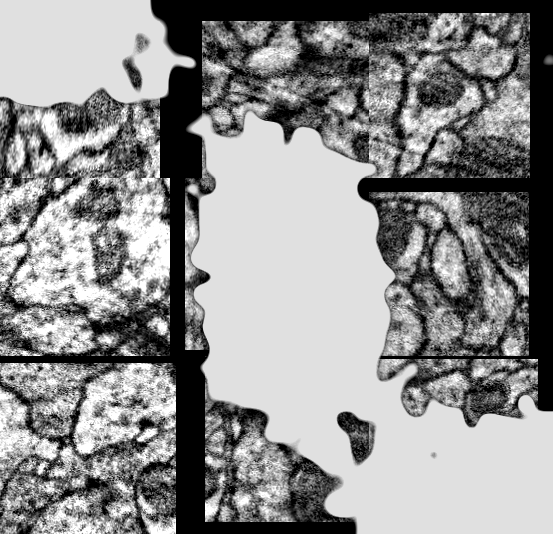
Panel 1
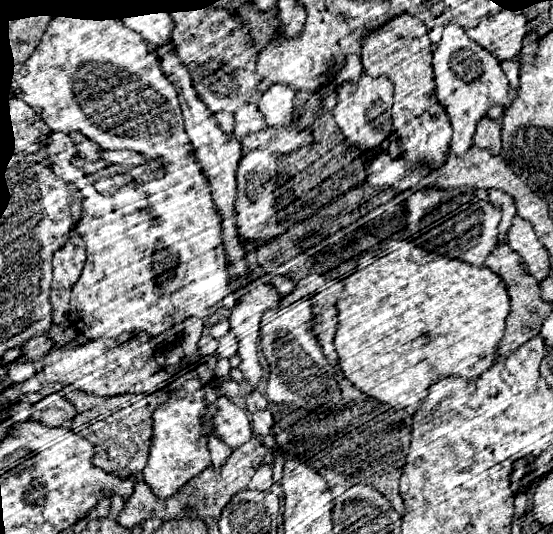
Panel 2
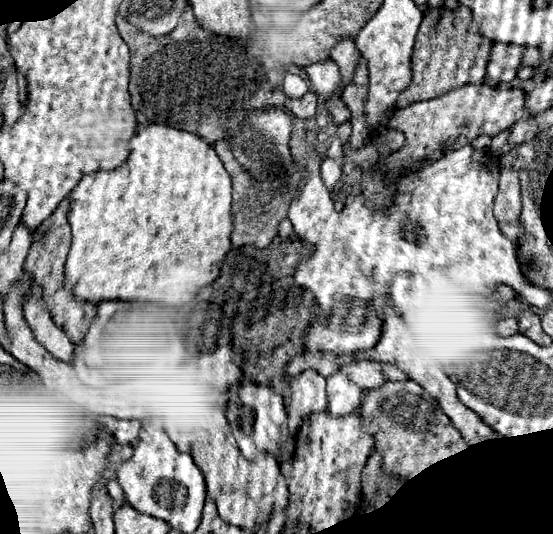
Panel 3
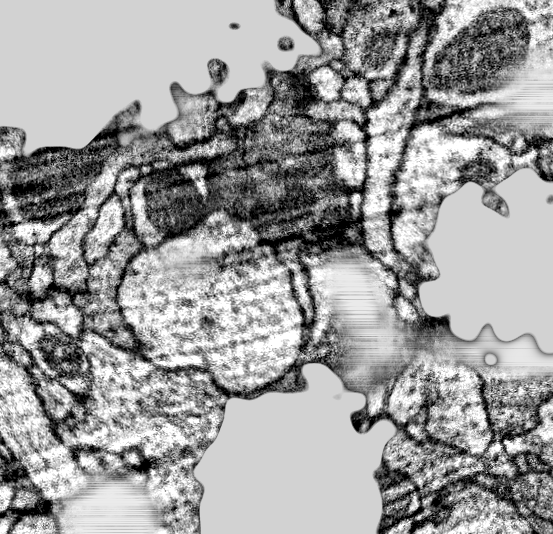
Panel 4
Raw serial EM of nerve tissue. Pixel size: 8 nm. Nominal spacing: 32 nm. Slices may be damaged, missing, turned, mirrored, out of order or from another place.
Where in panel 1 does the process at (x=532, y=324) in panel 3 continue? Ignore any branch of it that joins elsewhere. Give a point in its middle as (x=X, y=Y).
(x=38, y=160)

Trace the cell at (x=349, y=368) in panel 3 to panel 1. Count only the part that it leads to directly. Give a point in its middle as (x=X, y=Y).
(x=219, y=118)

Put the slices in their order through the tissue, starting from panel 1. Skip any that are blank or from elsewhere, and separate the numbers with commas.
1, 4, 2, 3

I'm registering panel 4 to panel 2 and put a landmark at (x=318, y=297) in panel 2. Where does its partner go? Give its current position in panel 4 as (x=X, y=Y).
(x=301, y=262)

